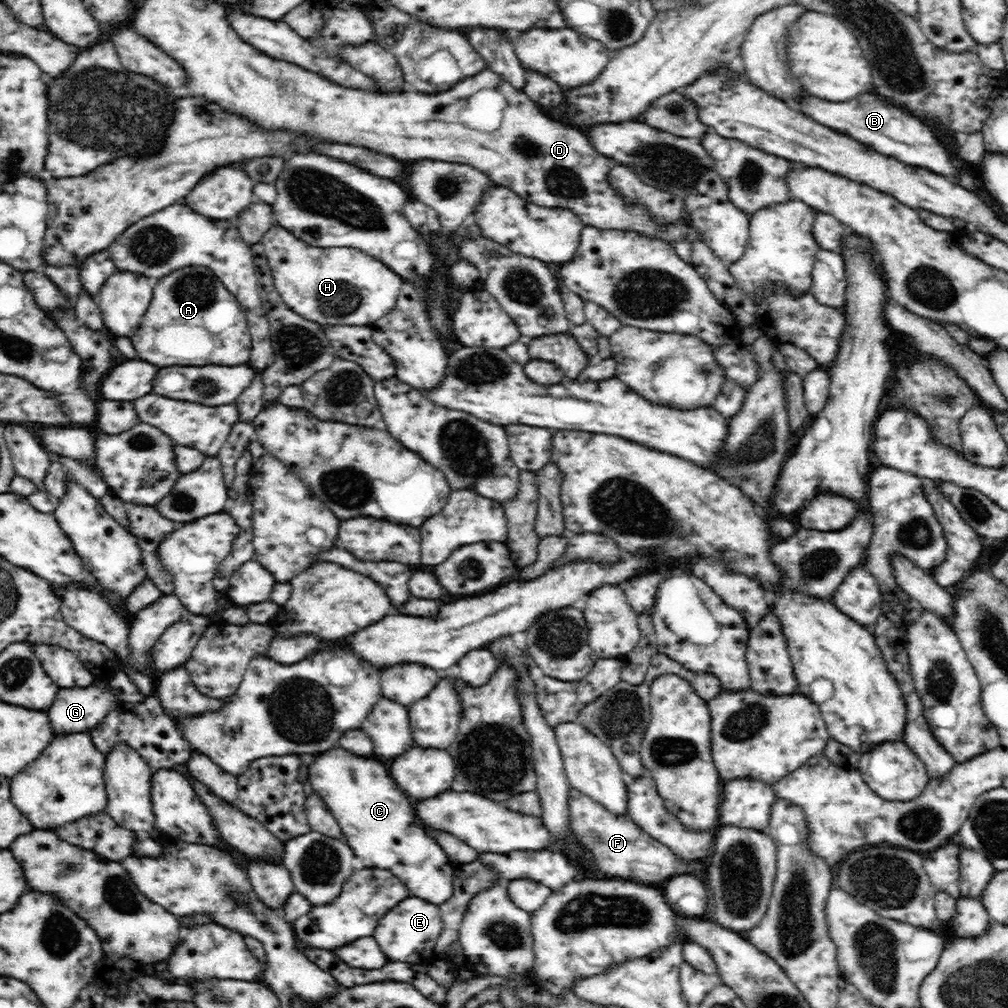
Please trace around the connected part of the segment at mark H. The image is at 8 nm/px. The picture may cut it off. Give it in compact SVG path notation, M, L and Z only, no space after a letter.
M274 223L261 238L274 288L293 312L322 326L368 326L393 312L402 280L383 262L356 248L312 248Z

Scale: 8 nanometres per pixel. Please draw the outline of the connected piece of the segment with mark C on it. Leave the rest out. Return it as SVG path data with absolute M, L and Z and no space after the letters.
M336 748L314 758L314 762L305 766L304 776L310 781L314 794L321 796L333 813L344 842L355 853L358 866L389 870L405 885L411 896L420 897L435 905L442 904L453 895L453 862L431 838L429 831L424 826L418 826L420 821L410 798L396 786L396 782L390 780L388 770L380 762L360 758L342 748Z

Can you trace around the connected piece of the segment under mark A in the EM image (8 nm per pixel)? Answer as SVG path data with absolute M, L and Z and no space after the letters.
M186 265L158 280L152 302L138 330L130 336L142 360L156 366L249 364L252 336L246 314L212 269Z

